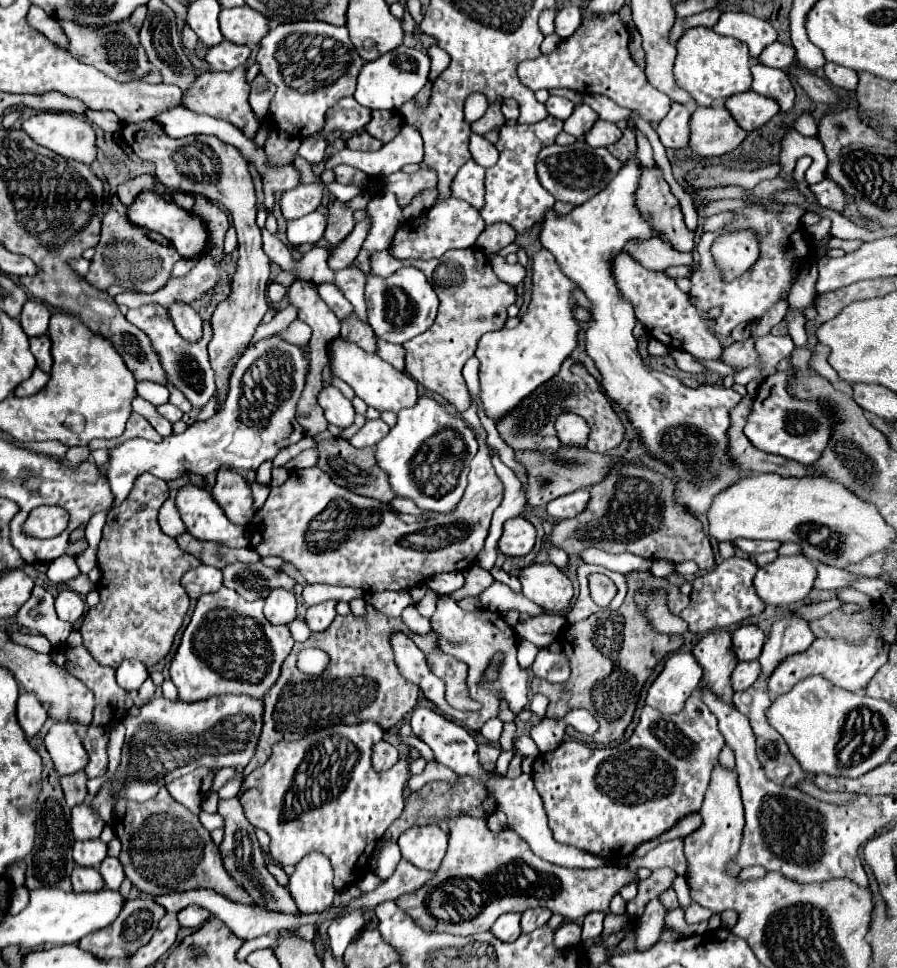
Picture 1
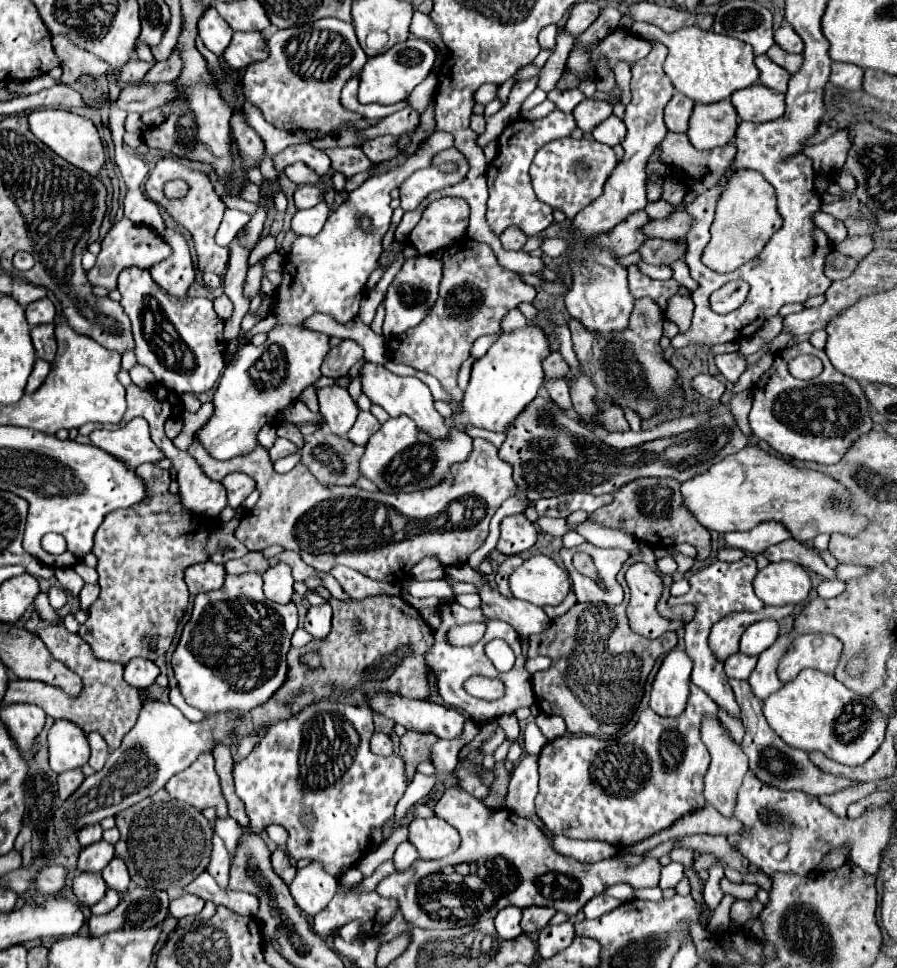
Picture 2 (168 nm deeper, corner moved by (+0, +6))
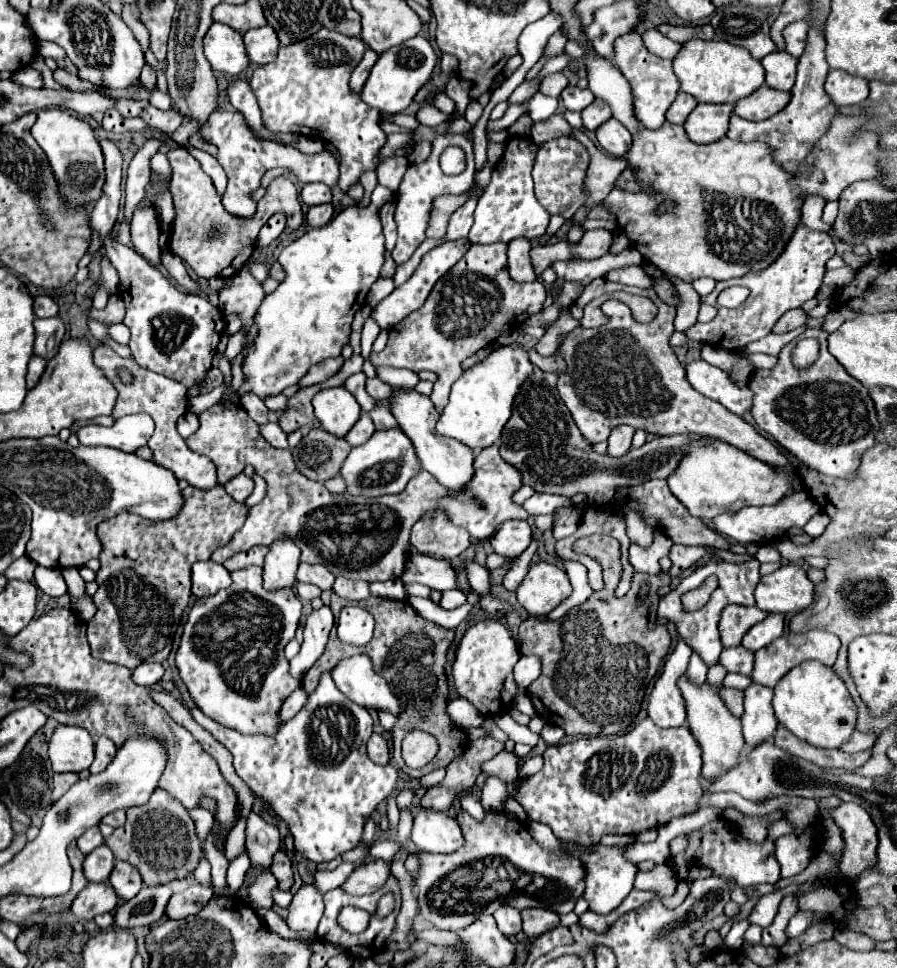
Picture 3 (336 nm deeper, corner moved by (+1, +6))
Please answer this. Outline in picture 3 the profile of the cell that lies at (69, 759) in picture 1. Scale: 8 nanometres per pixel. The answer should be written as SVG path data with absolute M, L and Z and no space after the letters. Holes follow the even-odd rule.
M58 724L48 744L48 756L54 772L80 772L94 760L94 740L80 726Z

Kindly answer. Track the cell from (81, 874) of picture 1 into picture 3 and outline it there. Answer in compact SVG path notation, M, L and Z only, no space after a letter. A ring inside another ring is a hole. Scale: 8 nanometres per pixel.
M88 882L88 886L72 902L72 912L80 920L92 920L96 914L114 910L116 904L118 896L108 882Z

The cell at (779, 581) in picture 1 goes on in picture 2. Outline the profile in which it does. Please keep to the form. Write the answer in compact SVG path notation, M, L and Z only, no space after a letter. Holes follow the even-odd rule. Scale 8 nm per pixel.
M773 562L755 576L755 594L765 606L801 604L811 592L807 570L795 562Z

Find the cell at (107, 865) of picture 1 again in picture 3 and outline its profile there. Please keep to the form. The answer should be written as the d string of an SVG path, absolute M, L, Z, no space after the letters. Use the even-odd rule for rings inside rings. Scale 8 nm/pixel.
M116 862L112 874L110 874L110 884L114 888L114 892L122 898L122 900L130 900L134 898L140 888L142 888L142 878L138 874L138 870L128 864L128 862Z

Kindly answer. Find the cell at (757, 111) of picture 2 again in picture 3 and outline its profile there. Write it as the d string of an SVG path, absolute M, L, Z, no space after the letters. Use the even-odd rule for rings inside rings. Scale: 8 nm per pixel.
M760 86L750 96L738 100L734 106L734 112L744 120L760 122L760 120L772 118L782 108L786 108L788 100L790 100L790 92L780 92L768 86Z

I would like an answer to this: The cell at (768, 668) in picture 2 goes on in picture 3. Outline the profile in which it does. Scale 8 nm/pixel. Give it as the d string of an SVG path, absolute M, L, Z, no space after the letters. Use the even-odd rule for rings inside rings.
M752 682L744 690L744 714L740 720L744 726L744 740L748 746L768 740L778 728L772 710L772 688Z

